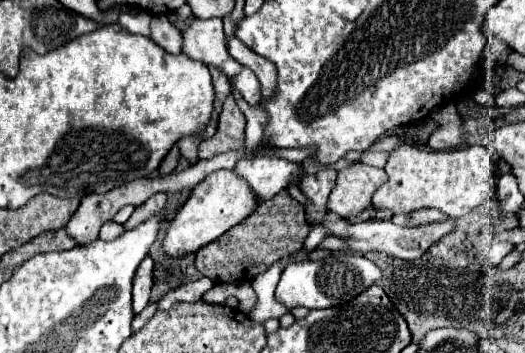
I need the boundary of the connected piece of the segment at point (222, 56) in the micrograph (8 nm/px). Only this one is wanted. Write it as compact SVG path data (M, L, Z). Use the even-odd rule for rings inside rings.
M196 19L184 31L182 51L194 61L220 69L230 83L242 71L242 65L236 59L232 59L226 49L222 19Z

